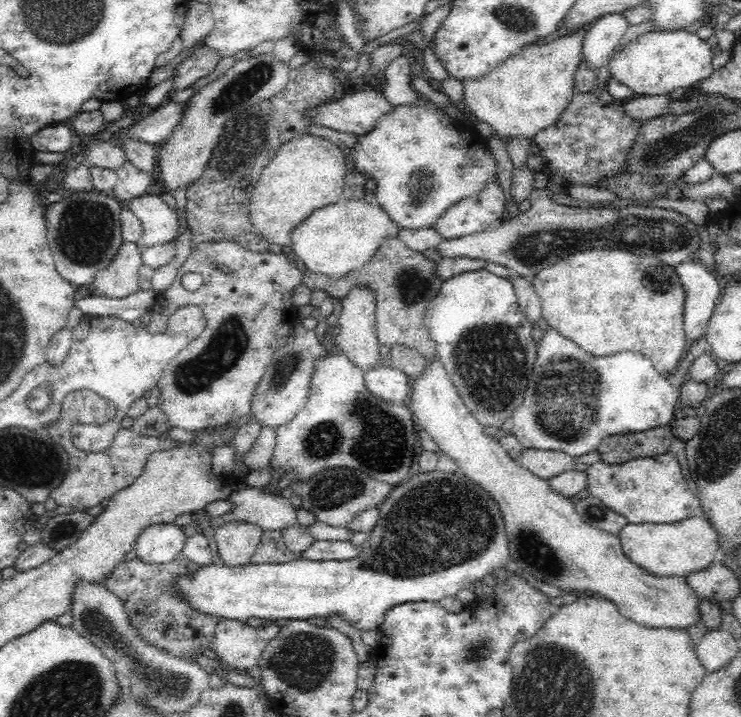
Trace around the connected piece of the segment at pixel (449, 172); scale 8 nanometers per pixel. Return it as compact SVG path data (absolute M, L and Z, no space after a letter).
M425 98L412 105L394 107L378 120L370 132L356 135L354 146L350 146L350 156L355 170L374 180L378 204L400 229L432 227L451 205L482 192L497 176L498 163L485 139L467 121L452 120L434 102Z

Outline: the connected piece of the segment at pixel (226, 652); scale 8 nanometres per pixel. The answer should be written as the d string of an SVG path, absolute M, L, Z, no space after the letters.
M221 620L215 628L214 638L209 646L209 656L220 661L220 668L228 670L241 670L252 668L257 664L258 657L262 654L268 638L276 636L276 626L270 628L254 628L238 620Z

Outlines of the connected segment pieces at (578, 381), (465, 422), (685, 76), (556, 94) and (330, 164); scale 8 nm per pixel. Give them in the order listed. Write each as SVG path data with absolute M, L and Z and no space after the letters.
M548 326L537 346L533 366L533 381L527 386L523 403L512 413L514 435L524 449L564 452L578 458L591 450L597 450L606 436L644 432L650 428L670 425L679 414L680 390L674 387L667 376L660 374L652 361L640 352L618 352L614 356L590 356Z
M423 356L426 359L424 370L411 380L408 406L415 422L424 428L438 446L438 450L449 456L460 471L468 479L486 490L490 497L498 503L498 507L506 521L506 536L509 543L510 560L518 568L518 572L536 583L546 584L546 588L554 590L584 590L590 596L602 596L610 600L618 610L629 618L650 628L688 628L694 626L701 618L698 612L698 598L690 589L685 578L656 578L646 569L640 568L626 556L619 537L598 530L586 523L575 510L575 500L557 494L546 480L541 480L530 473L526 467L518 466L504 449L490 435L486 435L483 426L472 416L462 402L449 374L437 356Z
M654 32L642 34L630 41L622 50L614 52L606 67L612 78L622 82L637 96L669 94L676 88L688 88L708 78L714 71L710 46L688 32Z
M582 29L576 34L557 38L546 45L534 45L532 48L520 50L514 56L509 56L486 76L474 80L463 80L465 102L474 116L482 124L490 125L496 135L506 139L532 138L550 125L559 123L559 118L566 112L575 97L575 72L581 58L586 30Z
M304 132L298 138L283 144L262 171L249 202L251 223L269 243L280 247L290 247L290 234L298 223L306 220L315 210L340 202L347 173L338 145L325 138Z

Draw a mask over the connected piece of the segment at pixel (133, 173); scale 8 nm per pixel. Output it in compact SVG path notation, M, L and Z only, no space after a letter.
M126 161L117 172L118 182L112 190L112 196L116 201L125 205L139 196L146 195L146 190L150 188L153 178L142 171L138 171L130 161Z

